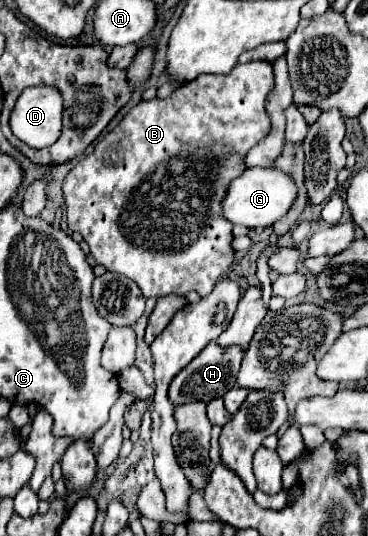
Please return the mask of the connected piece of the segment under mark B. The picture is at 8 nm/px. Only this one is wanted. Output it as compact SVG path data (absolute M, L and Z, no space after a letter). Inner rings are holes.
M252 61L252 63L240 63L234 67L234 71L230 75L202 75L190 83L184 83L182 87L178 87L170 97L166 99L152 99L152 101L140 101L136 107L132 107L128 111L128 115L120 121L120 125L110 131L94 149L94 153L90 153L86 159L82 159L64 179L64 201L66 201L66 223L70 227L70 231L78 231L82 233L84 241L90 245L90 253L96 257L98 265L104 265L108 271L116 271L132 281L138 283L138 287L142 289L144 297L162 297L162 295L186 295L190 291L198 291L202 297L206 297L216 281L228 273L232 261L234 261L234 249L232 249L232 223L226 221L222 217L222 199L226 195L226 187L230 185L230 181L240 175L246 167L242 163L244 153L248 153L250 147L254 147L260 139L264 139L270 131L270 119L266 115L264 103L266 103L266 95L270 91L274 83L274 73L272 73L272 65L268 61ZM196 131L206 131L206 137L202 141L202 145L198 147L198 143L186 143L184 139L196 139ZM214 133L224 133L228 135L228 141L220 141L214 143L212 135ZM226 143L240 143L240 155L224 155L224 153L232 153L232 149Z

